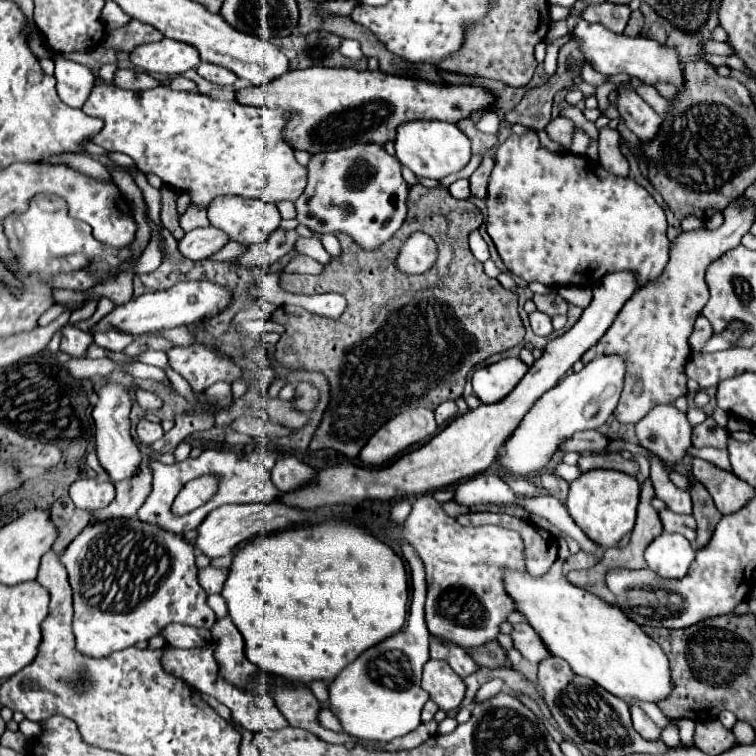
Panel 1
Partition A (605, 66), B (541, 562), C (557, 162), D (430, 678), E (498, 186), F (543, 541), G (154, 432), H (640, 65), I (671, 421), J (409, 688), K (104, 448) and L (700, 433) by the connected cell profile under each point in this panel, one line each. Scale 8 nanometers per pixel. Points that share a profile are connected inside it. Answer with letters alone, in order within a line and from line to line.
A H
B F
C E
D
G
I
J
K
L

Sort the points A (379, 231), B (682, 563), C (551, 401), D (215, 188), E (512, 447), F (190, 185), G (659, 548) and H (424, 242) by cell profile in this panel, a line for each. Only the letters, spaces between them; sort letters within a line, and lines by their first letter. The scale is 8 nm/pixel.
A
B G
C E
D F
H

